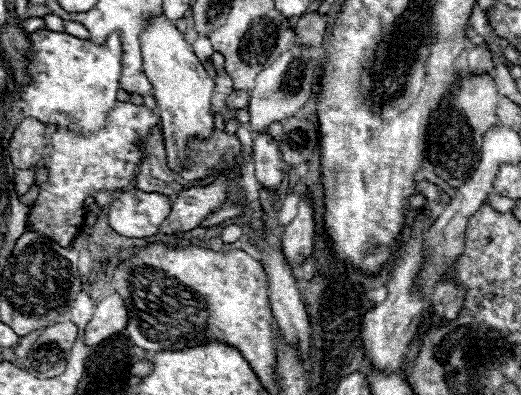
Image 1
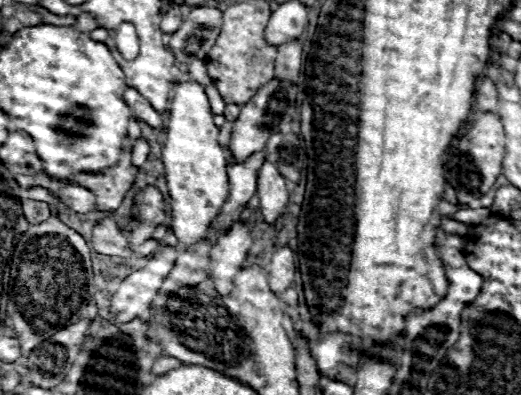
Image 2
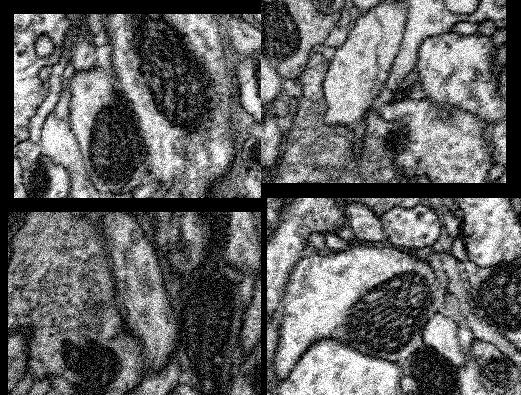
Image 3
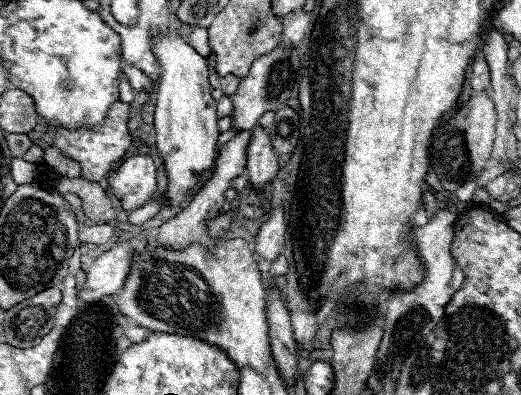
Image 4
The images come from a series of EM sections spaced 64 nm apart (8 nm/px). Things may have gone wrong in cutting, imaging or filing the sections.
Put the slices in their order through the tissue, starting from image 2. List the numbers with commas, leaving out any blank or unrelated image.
2, 4, 1, 3

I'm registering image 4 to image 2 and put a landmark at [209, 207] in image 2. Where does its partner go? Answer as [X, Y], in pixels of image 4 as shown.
[198, 181]

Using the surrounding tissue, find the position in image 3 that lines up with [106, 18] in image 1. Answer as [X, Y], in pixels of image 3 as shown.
[432, 19]

